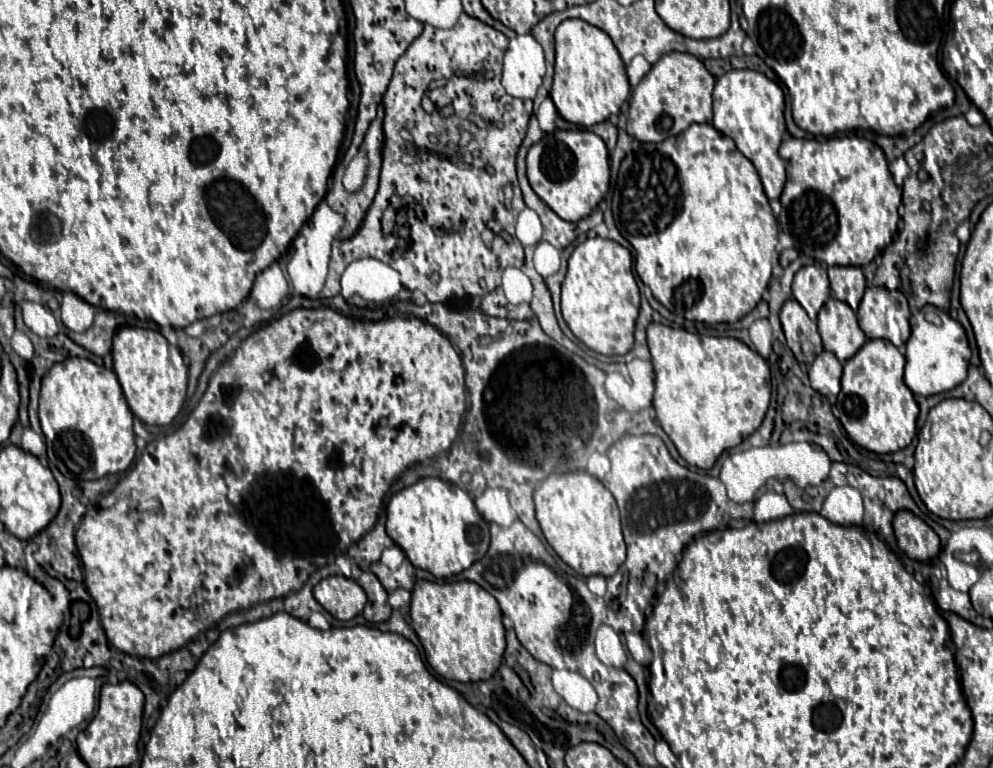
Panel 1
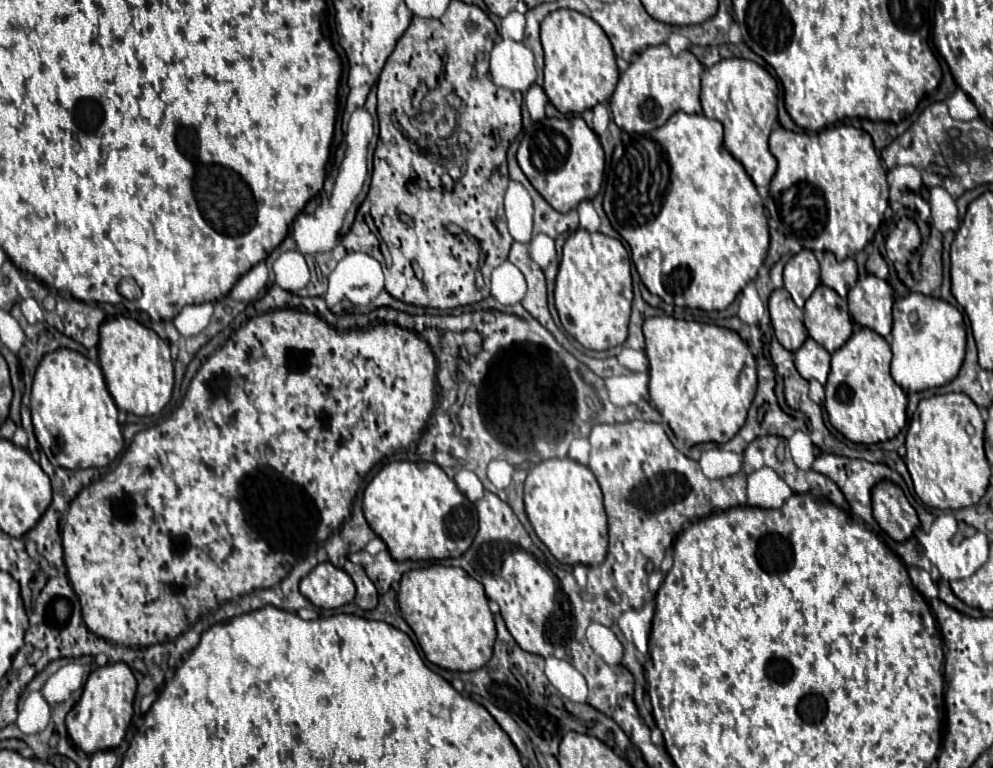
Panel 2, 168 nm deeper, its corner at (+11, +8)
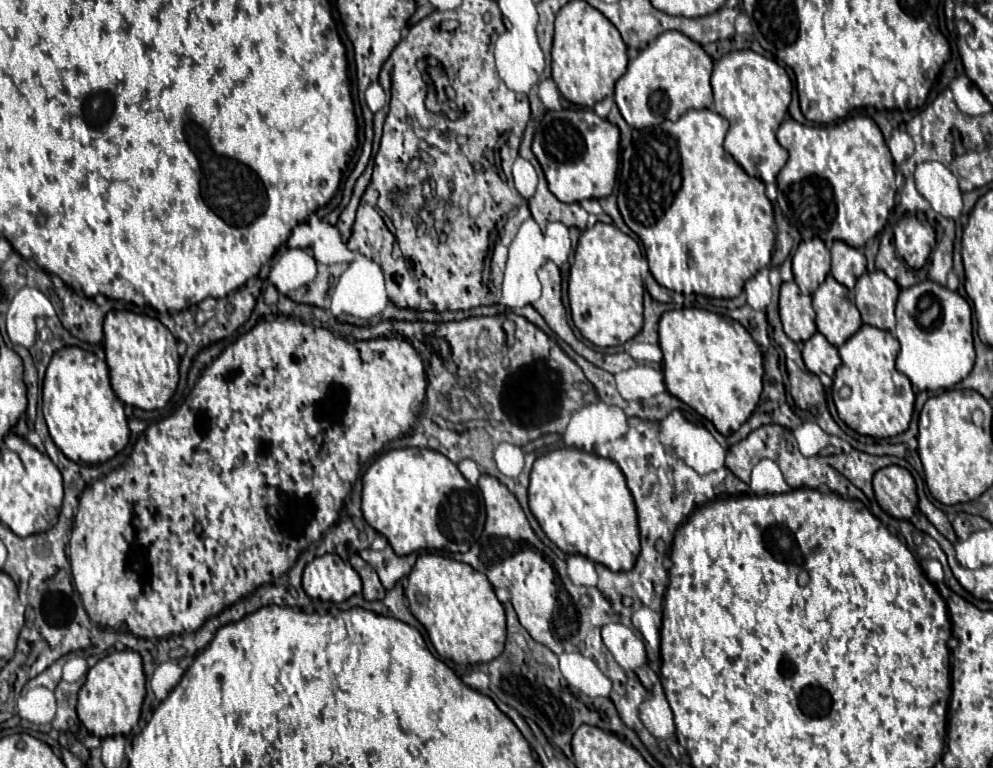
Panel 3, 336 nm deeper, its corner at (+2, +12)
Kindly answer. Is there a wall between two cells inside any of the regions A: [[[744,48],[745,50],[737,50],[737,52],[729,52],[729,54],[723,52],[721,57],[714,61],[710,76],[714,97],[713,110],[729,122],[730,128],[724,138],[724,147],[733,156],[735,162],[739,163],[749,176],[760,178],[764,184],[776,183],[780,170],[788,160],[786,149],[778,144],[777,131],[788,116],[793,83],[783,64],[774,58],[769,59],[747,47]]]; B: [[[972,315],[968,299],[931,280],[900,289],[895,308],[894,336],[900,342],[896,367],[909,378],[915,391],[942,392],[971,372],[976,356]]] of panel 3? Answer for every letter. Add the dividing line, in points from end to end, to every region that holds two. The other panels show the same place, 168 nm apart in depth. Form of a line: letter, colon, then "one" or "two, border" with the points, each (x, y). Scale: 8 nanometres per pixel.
A: one
B: one

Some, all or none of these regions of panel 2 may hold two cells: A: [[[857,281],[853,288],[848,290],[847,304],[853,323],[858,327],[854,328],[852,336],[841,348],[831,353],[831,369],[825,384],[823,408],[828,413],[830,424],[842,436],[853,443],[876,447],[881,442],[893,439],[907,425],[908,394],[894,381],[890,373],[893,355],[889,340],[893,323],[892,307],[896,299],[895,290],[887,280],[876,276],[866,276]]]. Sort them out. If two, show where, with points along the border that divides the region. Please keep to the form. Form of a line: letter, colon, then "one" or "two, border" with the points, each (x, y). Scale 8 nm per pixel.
A: two, border (858, 327), (867, 327), (888, 340)

